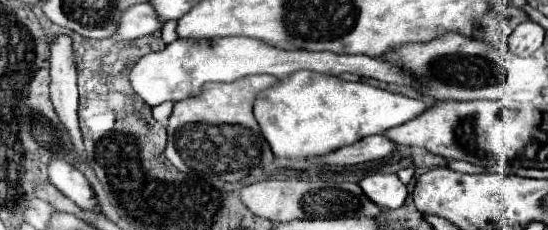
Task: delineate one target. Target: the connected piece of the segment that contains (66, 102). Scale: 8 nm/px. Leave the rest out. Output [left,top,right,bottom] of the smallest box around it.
[51,35,83,155]

